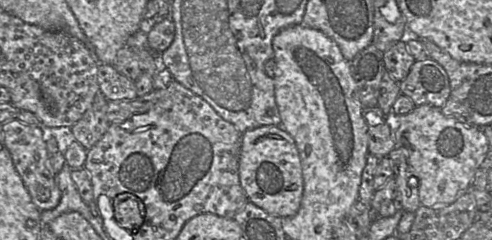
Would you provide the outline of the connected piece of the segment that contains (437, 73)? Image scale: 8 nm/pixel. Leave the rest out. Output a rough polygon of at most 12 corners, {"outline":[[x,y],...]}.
{"outline":[[415,61],[399,83],[415,106],[441,109],[451,96],[445,69]]}

